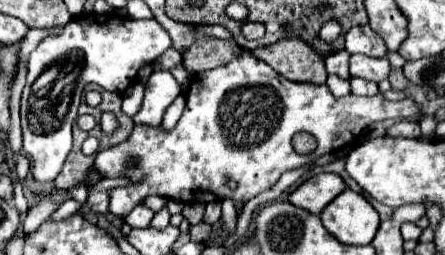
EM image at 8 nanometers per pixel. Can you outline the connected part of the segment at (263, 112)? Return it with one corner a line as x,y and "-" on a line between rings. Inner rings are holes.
245,50
239,58
231,60
225,66
213,68
209,72
203,72
193,86
187,90
187,106
177,122
177,126
171,132
165,132
163,128
149,128
149,126
135,126
133,134
127,142
113,146
109,150
97,152
95,168
103,178
119,178
129,176
133,180
133,186
129,188
115,188
111,190
111,214
125,218
141,198
157,194
163,198
173,198
181,202
215,202
223,200
225,196
235,200
237,212
245,206
247,200
257,196
259,192
271,188
279,176
293,168
303,168
309,164
315,164
317,158
323,154
331,154
341,150
343,146
351,144
359,134
363,134
373,122
381,120
395,120
403,118
409,122
421,122
425,118
425,112
419,108
419,104
411,98
391,102
383,96
355,96
347,94
345,98
335,98
327,84
299,84
283,78
273,68
269,68
265,62
251,56
249,50
-
297,132
307,132
315,136
317,148
315,152
301,156
295,154
291,146
291,138

